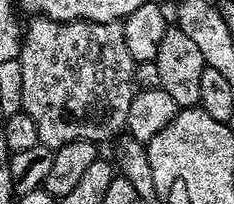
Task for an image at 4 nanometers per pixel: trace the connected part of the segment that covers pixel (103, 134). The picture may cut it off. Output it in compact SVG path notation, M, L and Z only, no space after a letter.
M33 16L32 21L27 23L23 30L23 41L21 43L21 53L19 63L22 67L22 110L26 115L30 115L30 119L34 119L34 127L38 127L38 139L41 145L48 146L49 149L55 151L61 149L66 143L74 143L75 141L95 141L103 143L108 141L116 132L123 130L128 123L130 115L130 103L134 99L134 95L138 92L135 81L135 69L137 62L132 60L130 51L126 51L126 39L124 38L124 26L119 21L107 21L106 23L98 23L97 21L51 21L49 17Z

